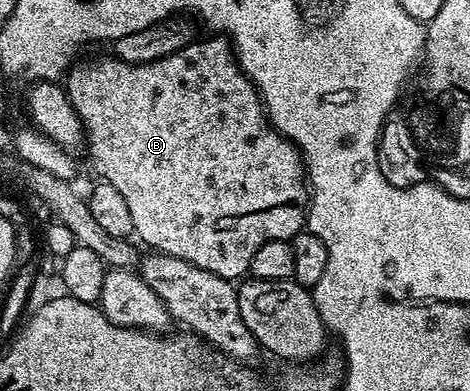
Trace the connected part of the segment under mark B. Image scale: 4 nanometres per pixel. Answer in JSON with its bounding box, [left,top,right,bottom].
[64,34,310,282]

